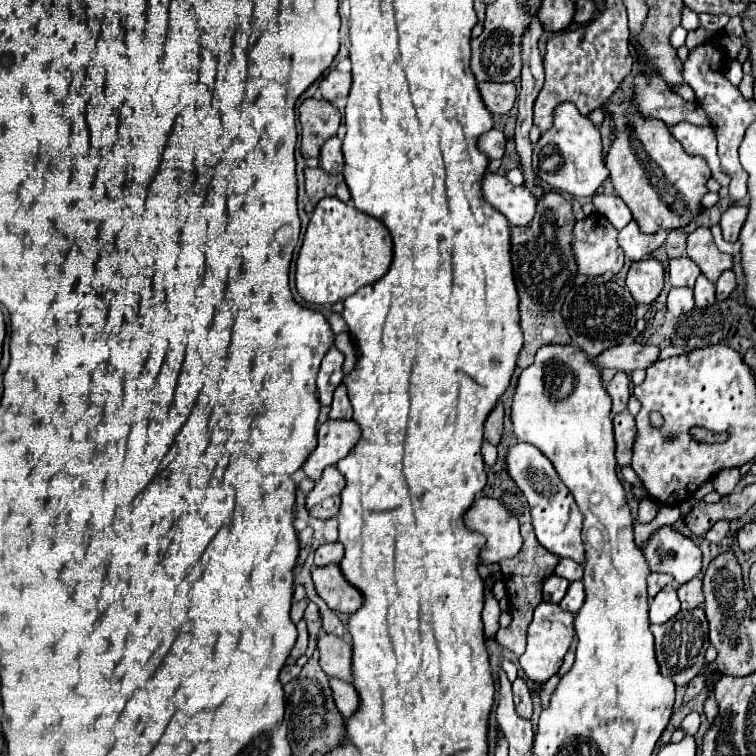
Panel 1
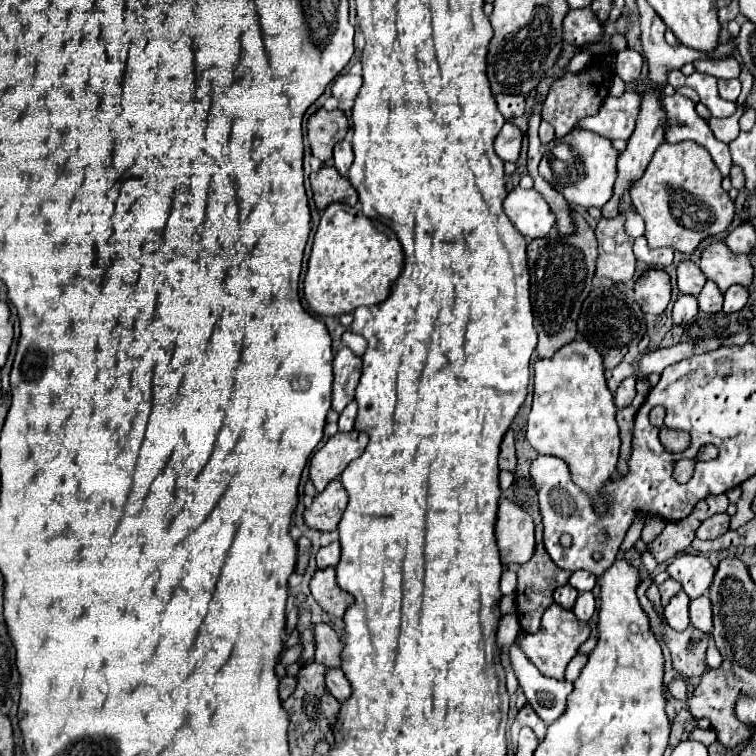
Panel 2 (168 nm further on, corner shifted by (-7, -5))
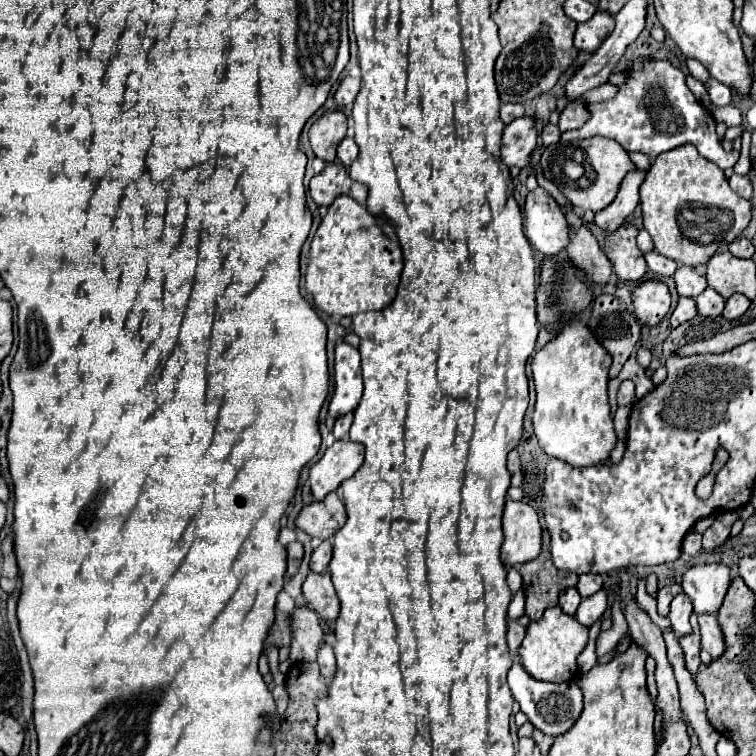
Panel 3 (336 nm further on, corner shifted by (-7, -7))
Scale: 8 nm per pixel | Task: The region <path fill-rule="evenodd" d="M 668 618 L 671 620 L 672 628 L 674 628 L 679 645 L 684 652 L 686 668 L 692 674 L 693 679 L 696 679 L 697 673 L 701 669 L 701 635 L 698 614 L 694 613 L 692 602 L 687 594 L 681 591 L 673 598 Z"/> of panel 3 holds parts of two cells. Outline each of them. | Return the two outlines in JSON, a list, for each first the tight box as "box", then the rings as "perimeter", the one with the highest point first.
[{"box":[668,591,693,637],"perimeter":[[[681,591],[677,594],[670,604],[670,611],[668,618],[671,620],[672,628],[676,637],[682,637],[691,634],[692,624],[690,617],[692,616],[693,605],[687,594]]]},{"box":[678,613,701,679],"perimeter":[[[692,613],[690,617],[692,624],[692,632],[689,635],[678,637],[679,645],[684,652],[686,660],[686,668],[692,674],[693,679],[696,679],[699,669],[701,669],[700,660],[700,626],[698,623],[698,614]]]}]

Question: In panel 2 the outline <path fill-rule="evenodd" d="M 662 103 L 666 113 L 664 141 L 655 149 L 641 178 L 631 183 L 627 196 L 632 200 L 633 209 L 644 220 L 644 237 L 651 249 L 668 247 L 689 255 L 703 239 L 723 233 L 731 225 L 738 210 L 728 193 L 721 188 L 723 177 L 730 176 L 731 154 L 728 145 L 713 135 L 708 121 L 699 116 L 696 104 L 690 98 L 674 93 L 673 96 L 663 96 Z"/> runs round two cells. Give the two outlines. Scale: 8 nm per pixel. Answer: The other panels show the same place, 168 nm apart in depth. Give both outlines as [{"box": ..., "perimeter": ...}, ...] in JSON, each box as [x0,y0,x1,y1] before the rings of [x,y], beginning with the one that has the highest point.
[{"box":[662,93,732,176],"perimeter":[[[674,93],[673,96],[663,96],[662,103],[666,113],[664,141],[669,143],[693,141],[703,146],[721,175],[730,176],[732,161],[728,145],[720,142],[713,135],[708,121],[697,113],[696,104],[679,93]]]},{"box":[627,141,738,255],"perimeter":[[[693,141],[659,144],[644,174],[631,183],[627,193],[644,220],[649,247],[668,247],[689,255],[703,239],[723,233],[738,210],[721,188],[723,177],[703,146]]]}]

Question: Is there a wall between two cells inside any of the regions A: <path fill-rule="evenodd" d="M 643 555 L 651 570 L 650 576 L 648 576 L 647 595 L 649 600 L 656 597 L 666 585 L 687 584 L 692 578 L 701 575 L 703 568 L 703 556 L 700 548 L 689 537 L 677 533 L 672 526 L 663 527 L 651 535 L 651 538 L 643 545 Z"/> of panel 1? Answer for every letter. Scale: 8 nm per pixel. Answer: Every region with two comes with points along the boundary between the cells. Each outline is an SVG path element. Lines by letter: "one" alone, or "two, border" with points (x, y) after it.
A: two, border (651, 572), (667, 573), (675, 583)

